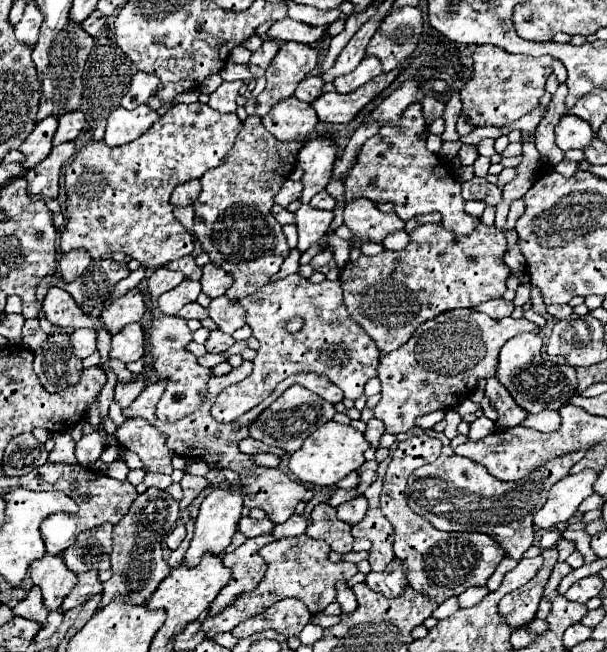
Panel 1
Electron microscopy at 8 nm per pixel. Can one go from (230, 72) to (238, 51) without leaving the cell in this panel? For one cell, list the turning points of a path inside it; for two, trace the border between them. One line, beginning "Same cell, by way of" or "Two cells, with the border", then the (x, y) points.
Two cells, with the border (229, 60), (237, 64), (248, 64)

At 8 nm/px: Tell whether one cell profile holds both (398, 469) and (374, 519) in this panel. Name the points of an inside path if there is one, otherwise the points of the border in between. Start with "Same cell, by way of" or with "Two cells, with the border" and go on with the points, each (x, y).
Two cells, with the border (390, 463), (382, 483), (379, 502), (383, 514), (385, 514), (395, 529), (393, 556)

